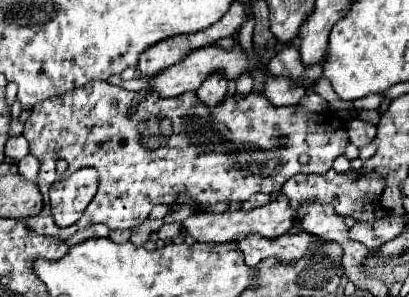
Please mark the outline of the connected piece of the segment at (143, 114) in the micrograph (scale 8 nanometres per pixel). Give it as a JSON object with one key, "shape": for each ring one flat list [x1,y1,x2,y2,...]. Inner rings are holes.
{"shape":[[92,81,92,83,88,83,88,85,80,87,80,89,74,89,74,91,68,91,68,93,64,93,64,95,50,97,50,99,38,103,38,105,32,109,32,115,28,117,28,121,24,123,22,135,24,135,24,137,28,139,28,143,30,143,30,153,32,153,34,157,38,157,38,161,40,161,40,165,42,165,42,167,40,167,40,177,38,177,36,183,38,183,42,195,44,195,44,207,42,207,42,211,40,211,38,215,26,217,22,223,24,223,28,229,32,229,32,231,36,231,36,233,40,233,40,235,52,235,52,237,60,237,60,239,70,239,76,231,88,227,90,223,92,223,92,225,94,225,94,223,104,223,104,225,108,225,110,229,134,229,134,227,142,225,142,223,148,219,148,213,150,213,152,207,158,205,158,203,166,203,166,205,176,205,176,203,194,203,194,205,198,205,198,203,212,203,212,205,214,205,214,203,218,203,218,201,246,201,246,199,250,199,254,193,268,193,268,195,270,195,270,193,276,193,276,191,280,189,280,185,284,185,284,181,288,181,288,177,292,177,292,175,296,175,296,173,326,173,326,171,332,167,332,161,334,161,338,155,344,153,344,147,346,147,346,143,348,143,346,123,344,123,340,117,336,117,334,113,306,113,306,111,298,111,298,107,294,107,294,105,292,105,292,107,274,107,274,105,264,97,264,93,262,93,262,91,256,91,256,89,250,91,248,95,238,95,238,93,228,95,228,93,226,93,224,101,218,103,216,107,204,105,204,103,196,97,196,93,182,93,182,95,178,95,178,97,168,97,168,99,152,97,152,93,142,93,140,99,138,99,138,105,136,105,136,113,134,113,134,115,124,115,124,89,122,89,122,87,108,85,106,81],[276,137,286,137,286,149,278,149,278,147,276,147],[300,155,308,155,308,163,306,163,306,165,302,165,302,163,298,161],[58,159,64,159,64,161,68,163,68,173,74,173,74,171,78,171,78,169,82,169,82,167,92,167,92,169,96,169,98,175,100,175,98,193,96,193,94,199,88,203,88,207,86,207,82,219,80,219,78,223,66,227,66,229,62,229,62,227,58,227,58,225,54,223,54,217,52,217,52,213,50,213,50,199,48,199,48,189,50,189,50,185,58,179,58,177,56,177,56,161,58,161]]}

